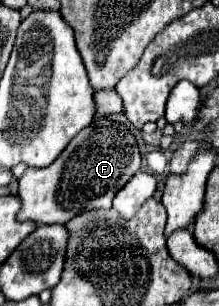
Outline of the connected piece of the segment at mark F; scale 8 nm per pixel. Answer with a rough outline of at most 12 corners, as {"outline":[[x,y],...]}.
{"outline":[[96,119],[26,169],[18,219],[110,209],[138,171],[130,129]]}

